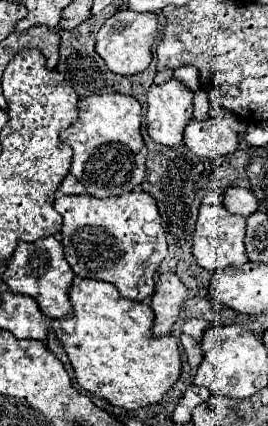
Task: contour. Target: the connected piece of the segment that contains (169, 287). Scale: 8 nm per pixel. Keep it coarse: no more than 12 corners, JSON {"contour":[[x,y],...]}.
{"contour":[[174,273],[152,295],[154,335],[168,335],[188,297]]}

